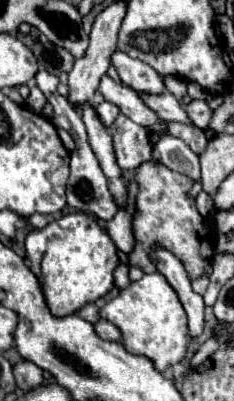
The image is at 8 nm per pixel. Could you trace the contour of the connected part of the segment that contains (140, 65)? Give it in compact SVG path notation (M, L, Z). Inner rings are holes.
M116 50L112 54L112 66L120 74L120 80L138 92L160 94L164 90L164 80L160 78L160 74L142 60L130 58L128 54Z

